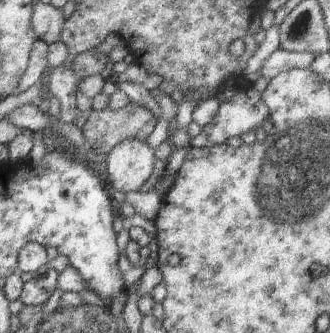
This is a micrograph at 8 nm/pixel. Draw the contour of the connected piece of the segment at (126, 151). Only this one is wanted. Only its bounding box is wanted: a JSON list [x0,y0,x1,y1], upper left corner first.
[105,138,155,193]

